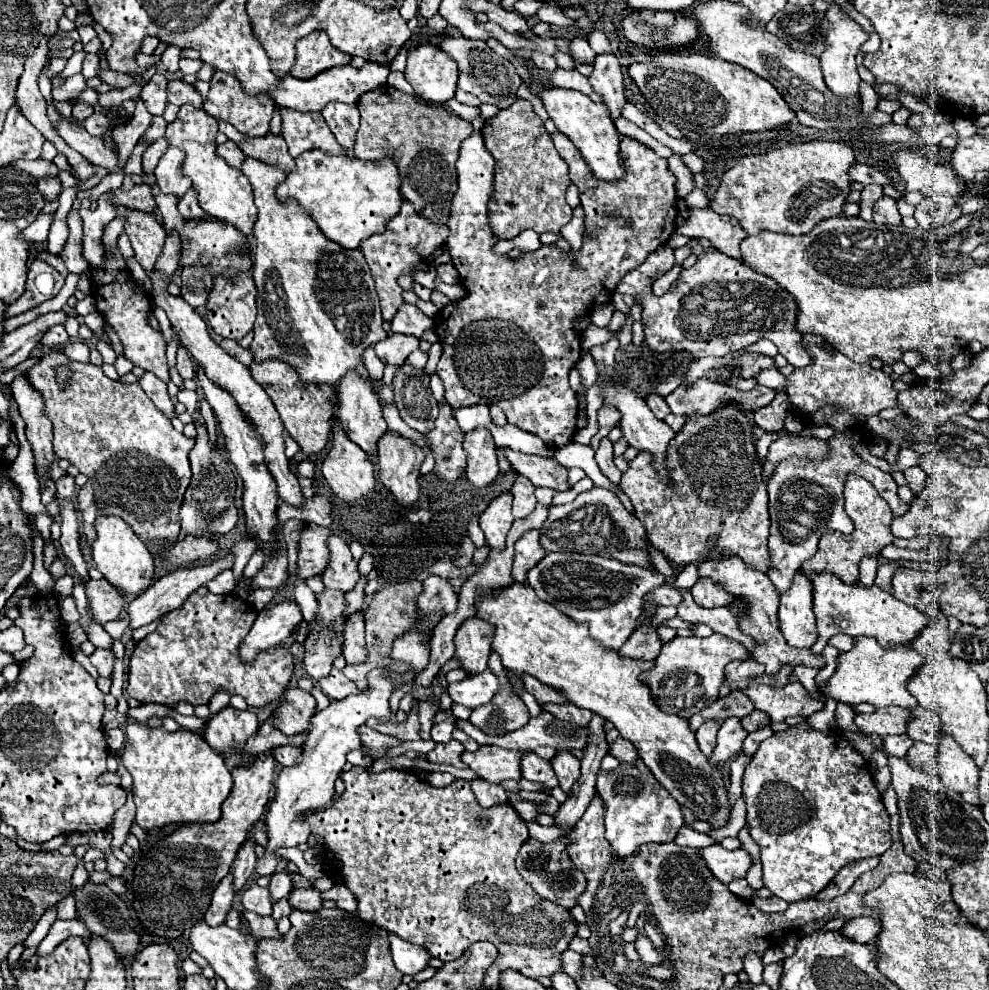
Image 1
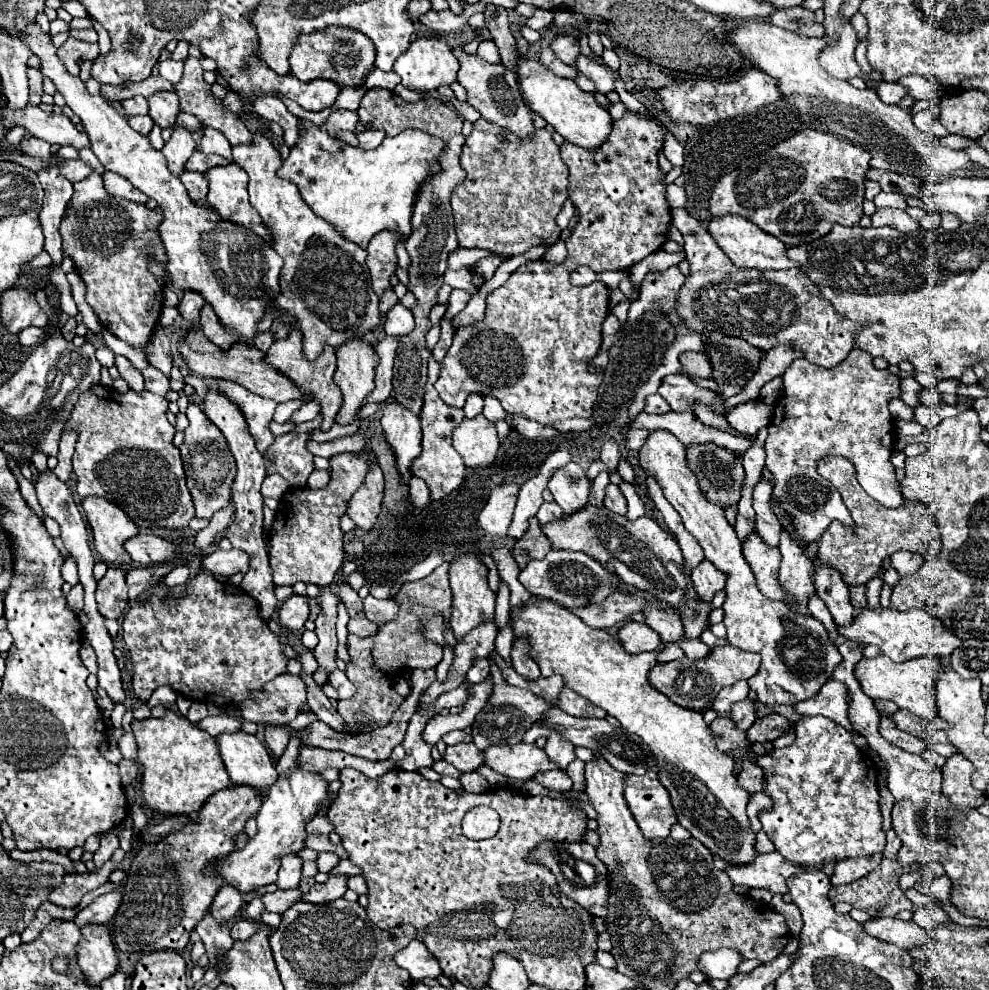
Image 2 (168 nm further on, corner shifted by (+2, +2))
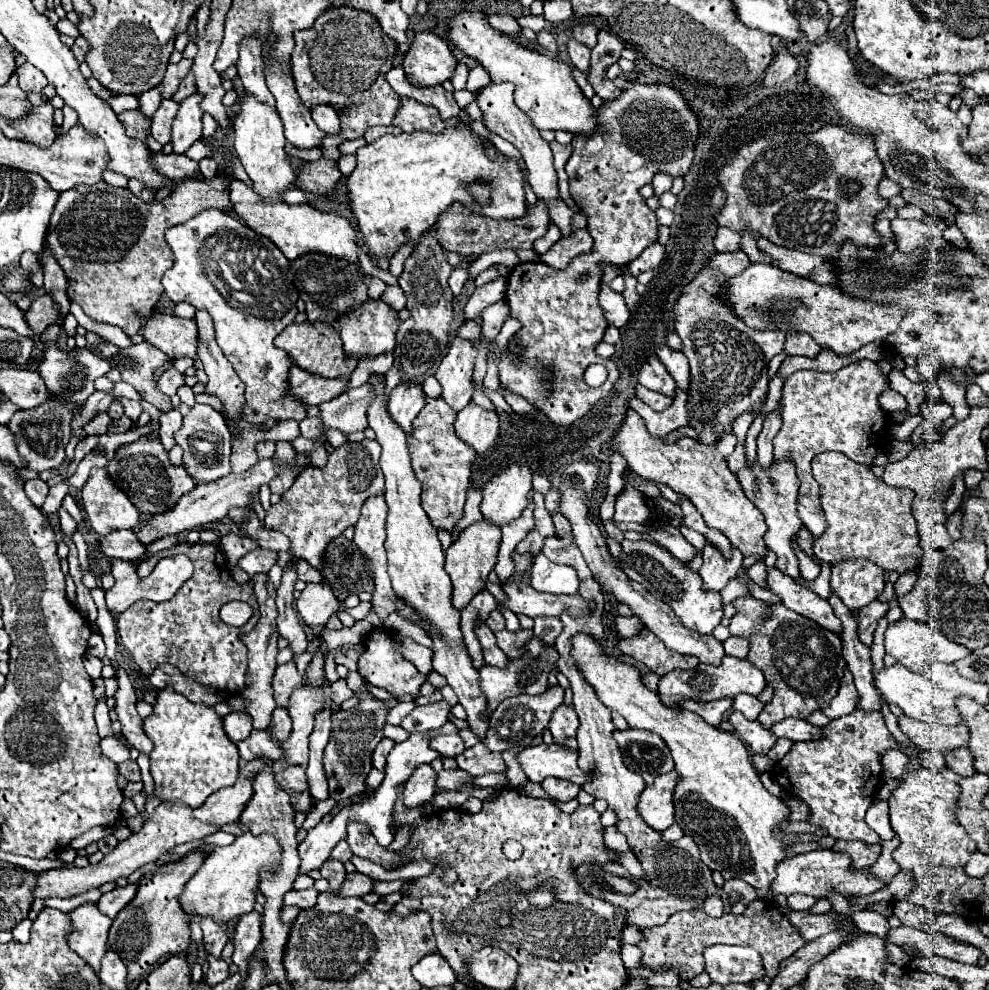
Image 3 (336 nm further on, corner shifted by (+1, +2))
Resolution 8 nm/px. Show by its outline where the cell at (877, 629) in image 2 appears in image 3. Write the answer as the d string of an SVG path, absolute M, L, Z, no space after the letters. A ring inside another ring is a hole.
M904 617L892 625L888 625L886 635L884 635L884 645L886 645L886 653L892 655L900 665L912 669L912 671L920 671L924 661L942 661L942 663L954 663L962 657L966 657L970 653L970 649L952 643L950 639L946 639L940 631L936 631L934 627L930 627L924 621L906 621Z

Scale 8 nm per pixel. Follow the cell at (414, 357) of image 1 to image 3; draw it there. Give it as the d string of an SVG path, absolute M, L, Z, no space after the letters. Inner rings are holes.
M498 277L488 285L484 285L482 289L476 289L464 307L464 319L476 319L488 305L502 301L506 291L506 281L508 281L506 277Z

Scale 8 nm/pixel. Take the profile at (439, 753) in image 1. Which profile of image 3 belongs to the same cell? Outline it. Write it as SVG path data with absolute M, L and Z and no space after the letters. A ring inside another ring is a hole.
M484 743L468 747L464 753L456 755L456 763L460 769L468 771L470 775L484 775L490 771L506 771L502 755L486 749Z

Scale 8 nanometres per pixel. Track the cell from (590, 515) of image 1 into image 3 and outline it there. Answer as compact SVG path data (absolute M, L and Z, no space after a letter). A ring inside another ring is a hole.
M624 539L622 553L620 553L620 567L632 581L646 585L646 589L650 589L650 593L654 593L654 597L658 597L660 601L666 601L674 609L674 613L678 615L680 623L686 629L692 629L700 635L710 635L714 631L714 627L720 623L720 619L722 619L720 593L704 591L700 573L694 571L690 567L690 563L674 557L668 549L664 549L652 541L646 541L646 539L640 539L640 541Z

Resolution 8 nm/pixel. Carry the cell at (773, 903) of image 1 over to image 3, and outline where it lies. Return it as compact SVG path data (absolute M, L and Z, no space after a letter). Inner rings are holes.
M790 895L788 897L788 907L796 909L796 911L808 911L814 903L816 903L816 899L806 897L806 895Z

